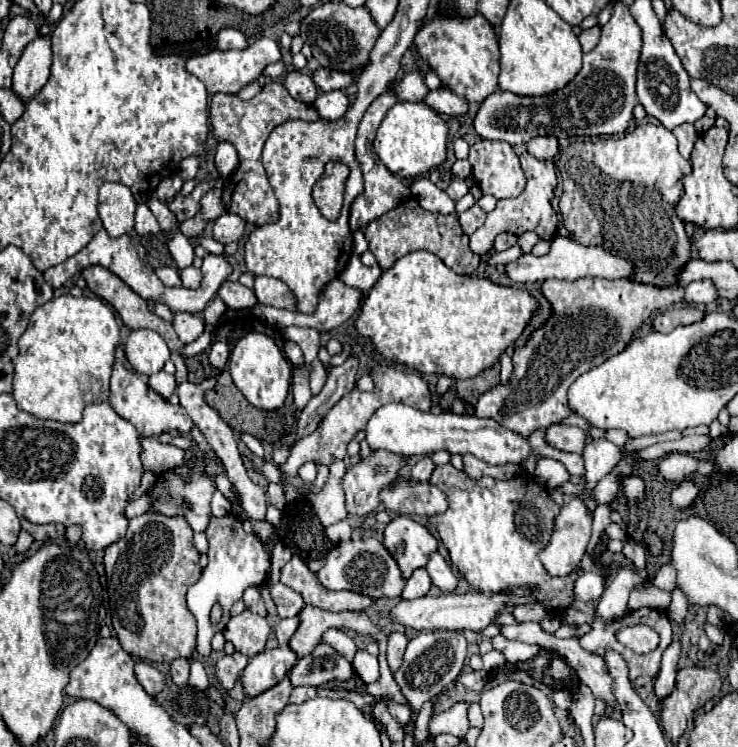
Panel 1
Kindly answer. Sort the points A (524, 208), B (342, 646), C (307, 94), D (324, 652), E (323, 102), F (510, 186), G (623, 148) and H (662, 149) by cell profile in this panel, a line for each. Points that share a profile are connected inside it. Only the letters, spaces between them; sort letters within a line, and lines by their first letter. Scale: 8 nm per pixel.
A
B
C
D
E
F
G H

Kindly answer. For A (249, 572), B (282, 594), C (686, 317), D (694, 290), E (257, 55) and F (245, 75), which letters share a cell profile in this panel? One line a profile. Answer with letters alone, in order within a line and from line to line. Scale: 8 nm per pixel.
A
B
C
D
E F

